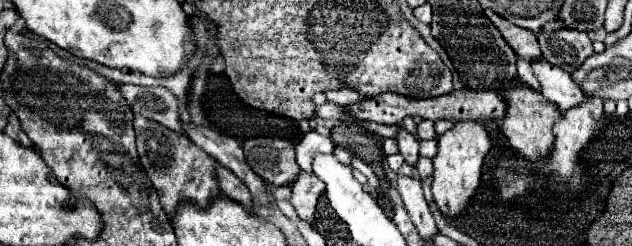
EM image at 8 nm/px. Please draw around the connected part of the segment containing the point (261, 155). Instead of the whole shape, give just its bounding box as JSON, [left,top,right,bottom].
[243,137,299,187]

